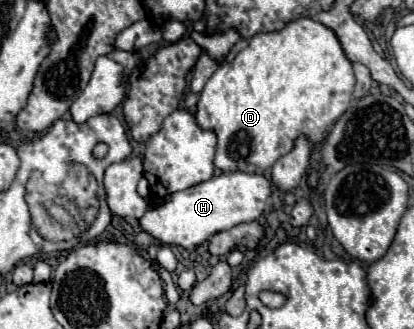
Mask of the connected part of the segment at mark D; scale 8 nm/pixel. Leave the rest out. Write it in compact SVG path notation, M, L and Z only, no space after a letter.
M297 18L273 34L257 34L233 62L223 64L201 90L195 120L201 130L217 134L215 168L221 172L263 172L293 148L297 136L305 134L313 144L323 142L327 130L349 108L355 86L353 66L345 58L337 36L313 18Z

